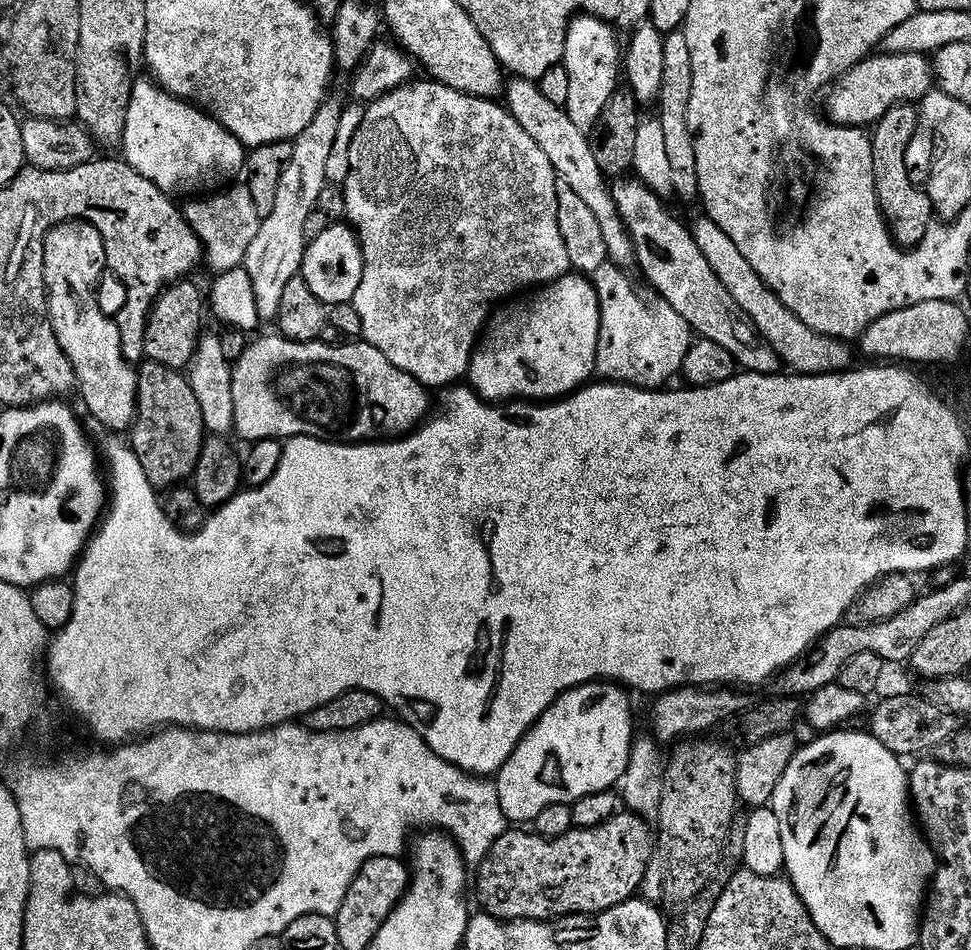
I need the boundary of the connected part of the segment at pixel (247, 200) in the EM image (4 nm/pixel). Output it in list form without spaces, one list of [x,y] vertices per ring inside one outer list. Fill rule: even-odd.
[[[246,186],[229,187],[203,198],[189,199],[182,211],[186,222],[194,230],[196,237],[204,248],[204,260],[213,268],[213,273],[229,272],[243,265],[246,250],[250,250],[250,242],[260,229],[260,215],[254,206],[254,198],[250,198],[250,190]]]

